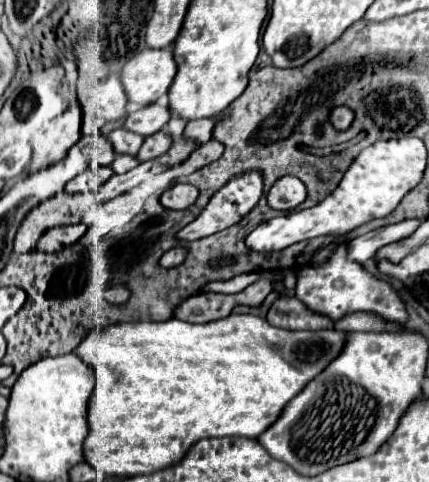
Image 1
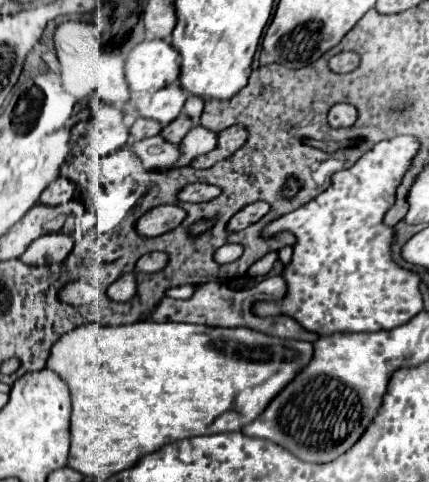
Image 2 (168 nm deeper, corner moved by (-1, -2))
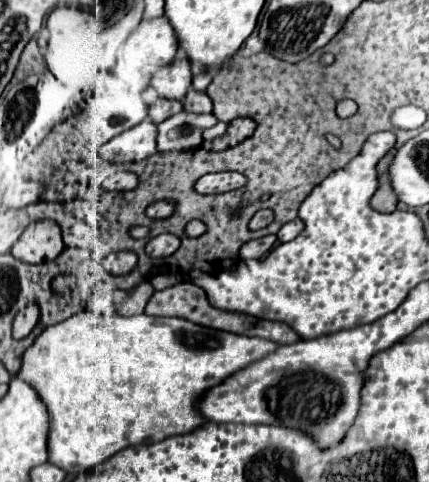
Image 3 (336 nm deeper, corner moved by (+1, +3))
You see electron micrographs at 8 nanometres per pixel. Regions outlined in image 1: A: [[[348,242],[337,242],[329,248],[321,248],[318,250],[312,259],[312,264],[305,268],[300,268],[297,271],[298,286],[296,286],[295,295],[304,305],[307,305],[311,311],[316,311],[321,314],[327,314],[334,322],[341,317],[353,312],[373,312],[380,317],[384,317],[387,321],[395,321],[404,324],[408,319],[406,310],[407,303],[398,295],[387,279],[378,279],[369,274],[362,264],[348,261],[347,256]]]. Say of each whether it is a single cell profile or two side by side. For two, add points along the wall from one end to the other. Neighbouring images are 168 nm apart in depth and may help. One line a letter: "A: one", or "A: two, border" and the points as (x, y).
A: one

